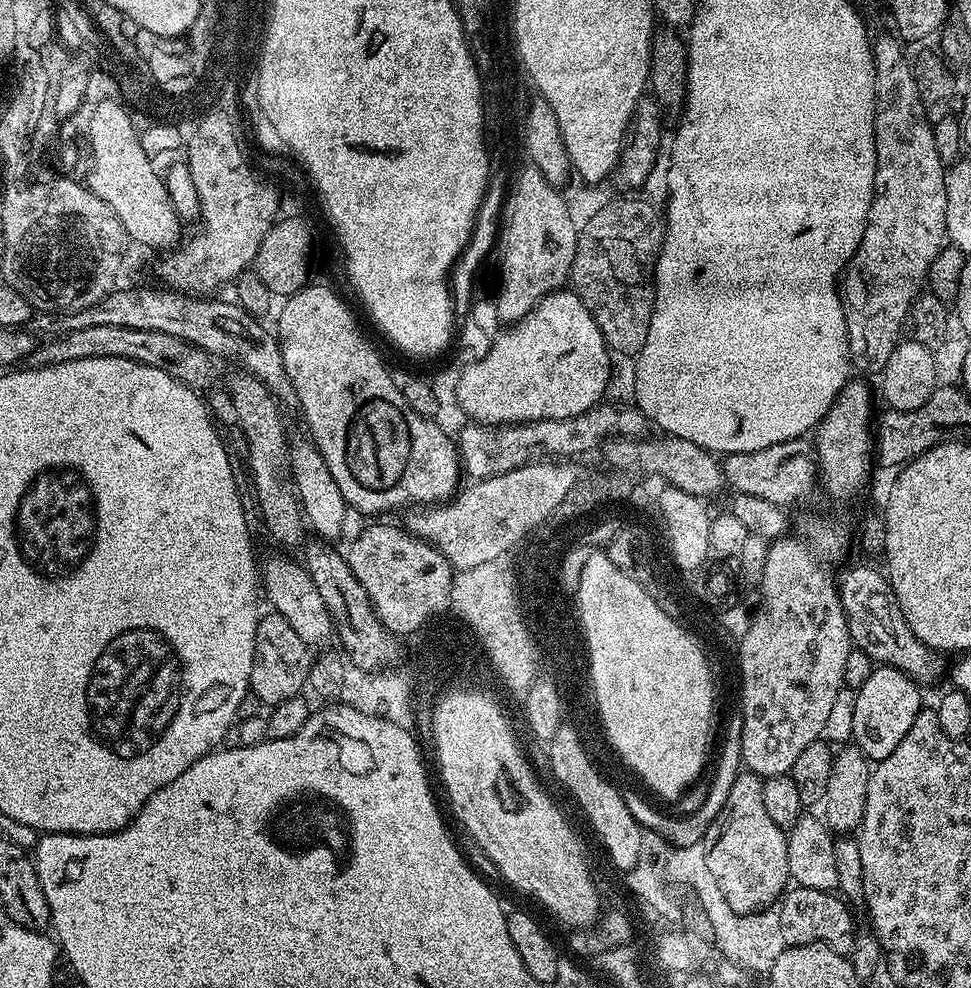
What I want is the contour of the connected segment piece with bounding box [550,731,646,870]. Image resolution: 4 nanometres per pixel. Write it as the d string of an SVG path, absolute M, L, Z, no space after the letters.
M563 731L556 736L555 747L552 748L552 761L555 761L555 765L550 769L551 775L556 775L557 782L576 799L576 804L584 811L589 826L596 831L597 838L604 843L613 866L627 870L639 864L641 853L645 851L646 837L644 838L640 833L642 825L637 813L628 809L627 802L620 797L620 792L614 785L607 784L600 777L602 772L599 767L595 769L588 767L576 736L572 732Z

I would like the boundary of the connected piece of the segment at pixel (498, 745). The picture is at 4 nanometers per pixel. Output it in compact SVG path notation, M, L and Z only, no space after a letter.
M450 694L449 696L441 695L439 697L440 701L436 704L436 709L432 712L432 740L434 743L436 743L436 760L438 763L440 763L440 780L442 783L444 783L444 788L446 791L448 791L448 800L450 803L452 803L452 812L454 815L457 816L458 819L460 819L460 824L462 827L465 828L466 831L469 832L470 835L472 835L472 840L474 843L477 844L478 847L481 848L482 851L485 852L486 855L488 855L488 860L490 863L493 864L494 867L497 868L498 871L501 872L502 875L505 876L506 879L509 880L510 883L513 884L514 887L517 888L520 892L525 892L528 896L533 896L534 899L537 900L538 903L541 904L542 907L545 908L548 912L553 912L554 915L557 916L558 919L561 920L564 924L569 924L570 928L572 930L588 930L593 927L601 919L602 915L602 907L600 908L600 892L598 889L596 889L596 884L594 881L592 881L592 872L590 869L588 869L588 860L586 857L584 857L584 852L582 849L580 849L580 840L578 837L575 836L574 833L572 833L572 828L570 825L568 825L568 820L566 817L563 816L562 813L560 813L560 808L558 805L555 804L554 801L551 800L550 797L548 797L548 792L546 789L543 788L542 785L540 785L540 780L538 777L535 776L533 765L530 764L528 766L525 766L525 764L520 761L520 752L517 750L514 745L512 745L512 738L513 736L510 735L510 728L506 726L506 717L502 718L500 717L497 712L496 708L492 708L488 704L488 700L484 700L481 698L479 694Z

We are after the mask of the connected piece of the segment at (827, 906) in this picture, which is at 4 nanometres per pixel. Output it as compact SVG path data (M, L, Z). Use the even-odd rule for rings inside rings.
M799 886L789 887L778 904L782 938L788 946L825 944L838 954L848 956L856 941L858 925L852 921L852 912L847 906L849 907L835 891L810 890Z

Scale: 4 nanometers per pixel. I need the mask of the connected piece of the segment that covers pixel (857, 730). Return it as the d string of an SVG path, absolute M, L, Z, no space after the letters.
M887 666L873 667L870 678L855 689L854 730L852 740L855 747L861 748L869 761L879 762L894 754L894 746L906 738L906 730L914 726L914 718L922 711L920 704L921 685L902 670Z

